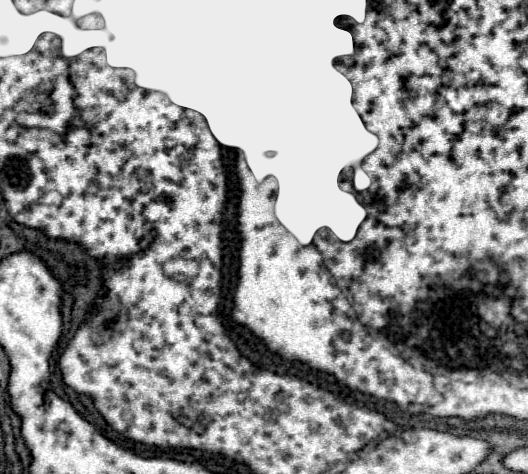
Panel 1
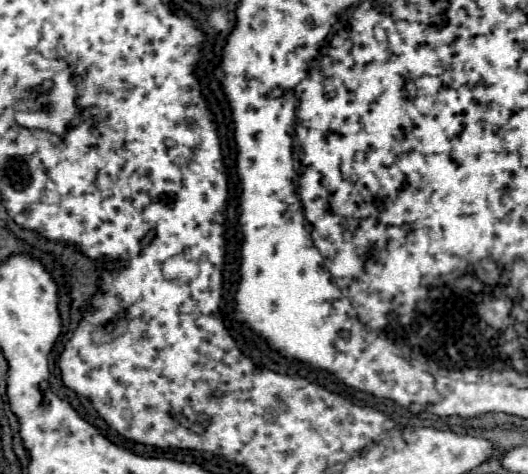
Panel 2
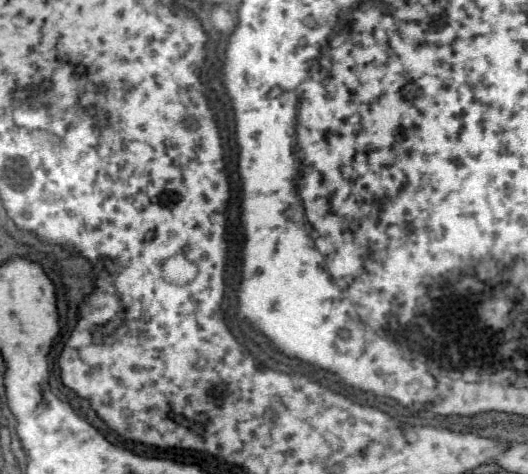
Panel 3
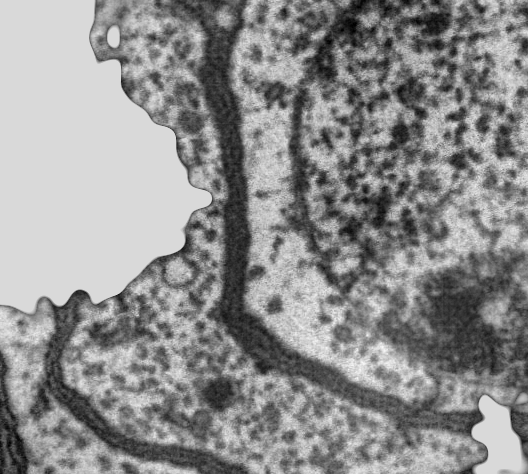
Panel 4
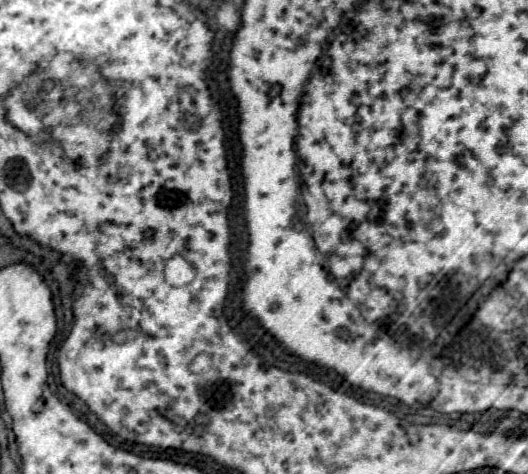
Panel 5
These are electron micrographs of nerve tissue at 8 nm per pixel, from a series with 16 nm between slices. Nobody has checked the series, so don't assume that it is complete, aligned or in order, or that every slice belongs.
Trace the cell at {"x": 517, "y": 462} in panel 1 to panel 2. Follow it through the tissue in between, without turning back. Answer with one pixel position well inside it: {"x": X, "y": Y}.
{"x": 524, "y": 460}

